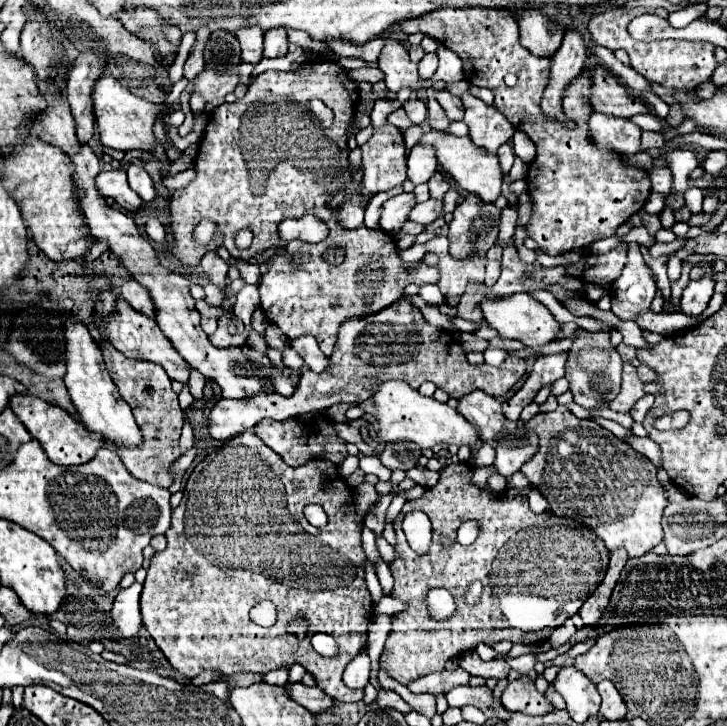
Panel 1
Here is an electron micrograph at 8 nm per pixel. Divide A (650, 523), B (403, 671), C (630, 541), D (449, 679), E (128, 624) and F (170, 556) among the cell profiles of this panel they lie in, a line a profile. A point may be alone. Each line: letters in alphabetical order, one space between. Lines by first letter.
A C
B
D
E
F

